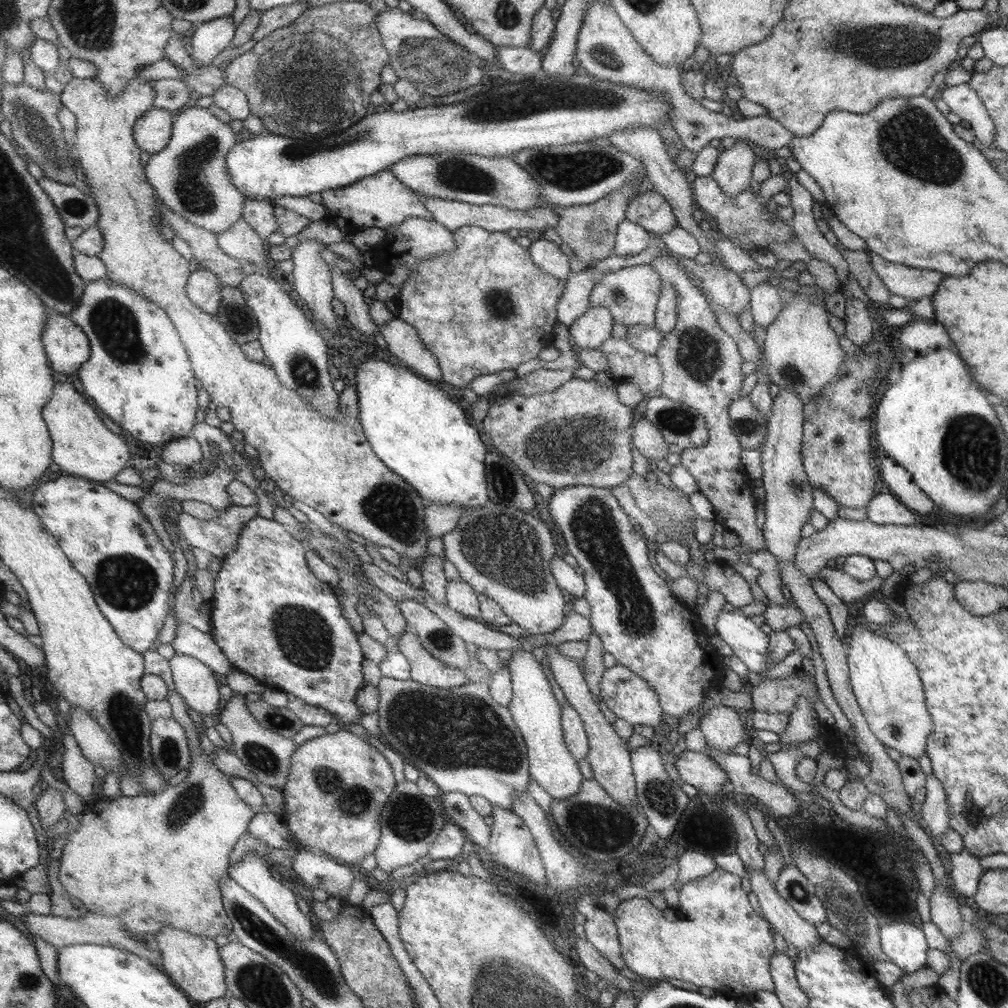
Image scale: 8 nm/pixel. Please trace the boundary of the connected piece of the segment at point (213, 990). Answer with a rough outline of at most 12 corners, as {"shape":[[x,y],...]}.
{"shape":[[180,928],[155,936],[165,972],[198,1002],[226,994],[211,937]]}

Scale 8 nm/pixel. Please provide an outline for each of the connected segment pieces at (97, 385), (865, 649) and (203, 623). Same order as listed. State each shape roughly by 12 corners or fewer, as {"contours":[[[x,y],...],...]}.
{"contours":[[[108,277],[71,317],[85,393],[144,443],[188,437],[198,388],[167,312]],[[852,627],[849,677],[870,730],[923,758],[935,721],[899,644]],[[195,581],[175,593],[175,623],[189,623],[212,636],[211,616],[196,609]]]}

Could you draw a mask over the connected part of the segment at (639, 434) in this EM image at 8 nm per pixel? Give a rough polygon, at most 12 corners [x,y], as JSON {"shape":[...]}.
{"shape":[[640,418],[635,444],[649,463],[666,459],[668,442],[654,424]]}

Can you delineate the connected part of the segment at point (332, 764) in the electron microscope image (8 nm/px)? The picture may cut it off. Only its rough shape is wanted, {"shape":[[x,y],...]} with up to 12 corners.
{"shape":[[346,729],[297,747],[284,823],[353,864],[382,838],[386,758]]}

